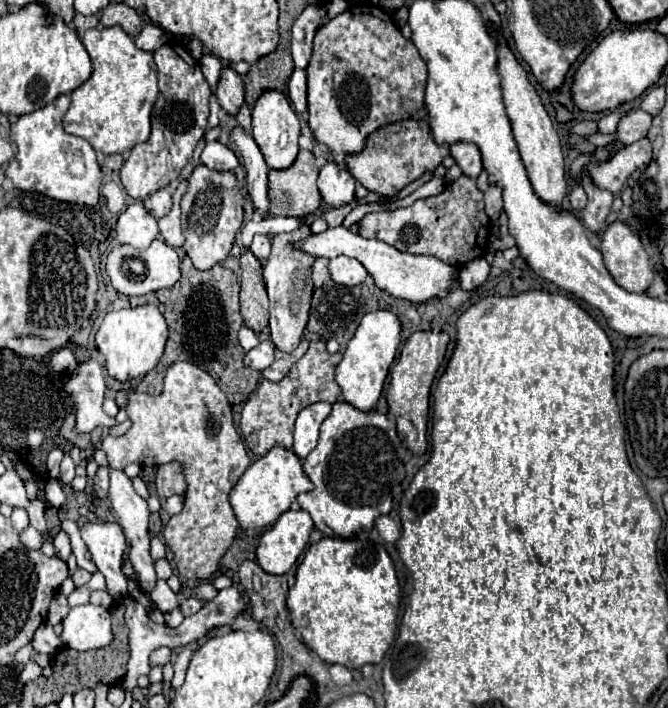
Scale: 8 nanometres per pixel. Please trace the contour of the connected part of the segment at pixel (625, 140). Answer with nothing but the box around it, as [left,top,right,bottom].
[616,110,652,146]

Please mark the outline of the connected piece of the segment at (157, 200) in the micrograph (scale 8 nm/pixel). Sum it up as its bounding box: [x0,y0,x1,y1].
[144,190,172,218]

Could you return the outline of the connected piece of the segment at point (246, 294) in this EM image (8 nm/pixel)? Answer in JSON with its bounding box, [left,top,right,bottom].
[240,250,268,334]

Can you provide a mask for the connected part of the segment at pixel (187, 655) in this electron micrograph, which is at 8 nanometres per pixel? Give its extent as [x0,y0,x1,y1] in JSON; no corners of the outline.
[172,646,194,690]

